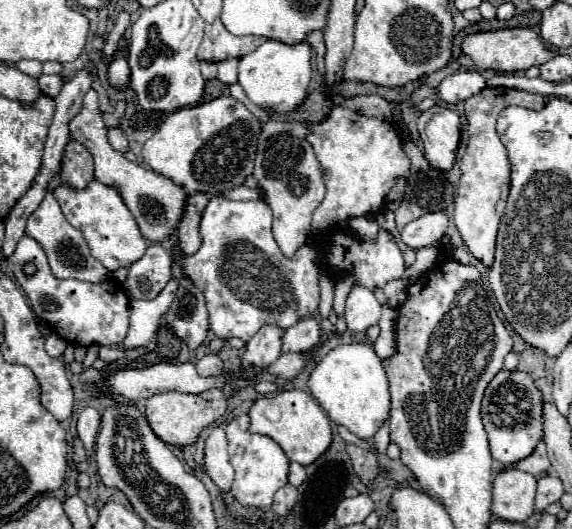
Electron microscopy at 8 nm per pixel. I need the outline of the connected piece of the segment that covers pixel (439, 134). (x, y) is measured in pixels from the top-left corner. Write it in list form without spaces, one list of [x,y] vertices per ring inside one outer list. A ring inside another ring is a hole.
[[[434,106],[418,116],[418,132],[424,144],[424,156],[430,166],[448,172],[456,162],[456,148],[460,142],[458,114]]]

